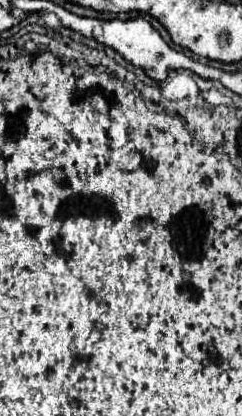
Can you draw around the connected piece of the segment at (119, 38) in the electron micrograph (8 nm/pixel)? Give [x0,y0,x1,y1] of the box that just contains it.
[97,16,177,82]

